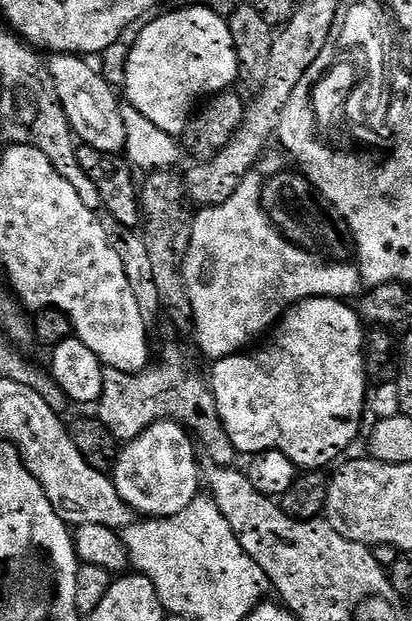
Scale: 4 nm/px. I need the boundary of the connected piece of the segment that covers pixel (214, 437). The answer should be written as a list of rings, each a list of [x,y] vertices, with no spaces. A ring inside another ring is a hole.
[[[178,348],[172,349],[170,356],[163,358],[162,368],[154,367],[147,366],[142,372],[121,372],[115,368],[106,368],[102,373],[104,386],[96,405],[96,419],[119,442],[136,439],[145,428],[150,428],[159,420],[175,420],[197,437],[201,451],[202,448],[206,451],[211,465],[231,467],[235,463],[236,453],[232,438],[228,438],[228,430],[224,430],[224,422],[216,410],[216,398],[209,383],[190,372]]]

